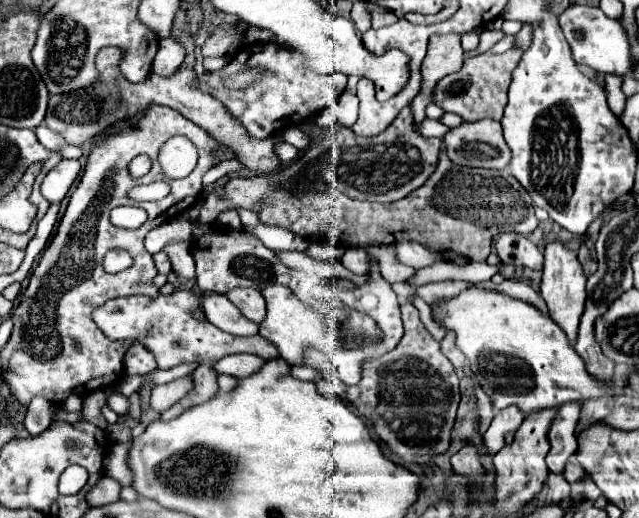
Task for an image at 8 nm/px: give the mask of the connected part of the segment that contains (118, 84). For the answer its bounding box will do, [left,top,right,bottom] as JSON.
[45,47,281,173]

